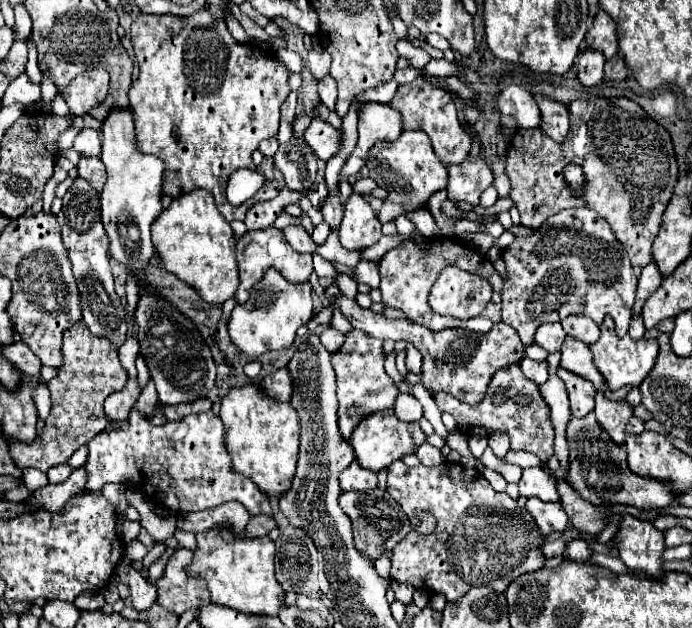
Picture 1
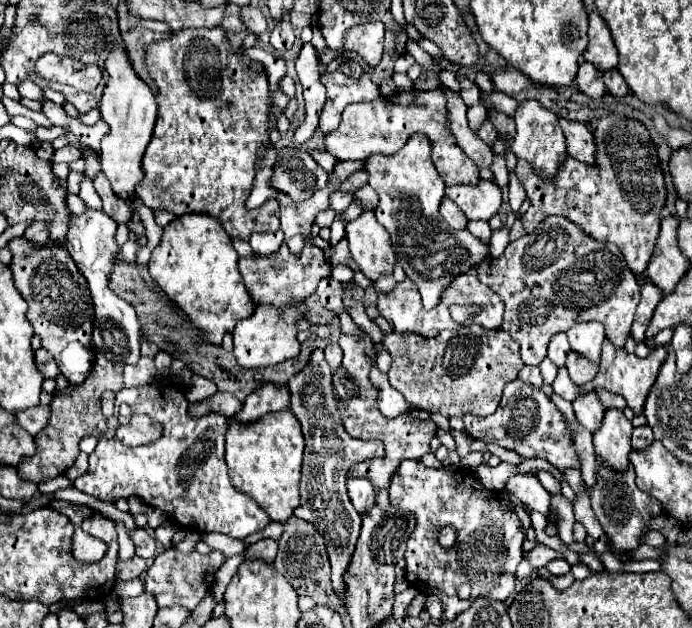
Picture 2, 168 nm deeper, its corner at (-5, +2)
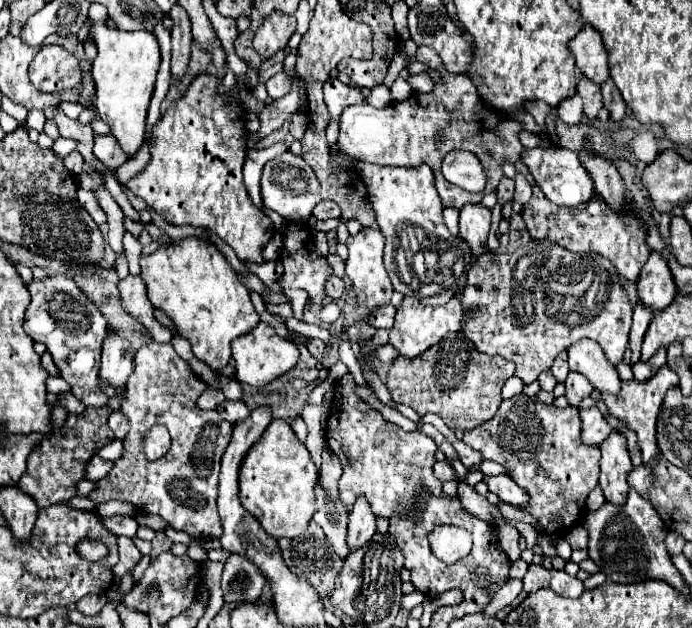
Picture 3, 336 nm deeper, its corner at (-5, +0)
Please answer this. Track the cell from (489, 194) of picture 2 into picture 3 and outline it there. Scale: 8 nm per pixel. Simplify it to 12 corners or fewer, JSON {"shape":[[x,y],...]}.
{"shape":[[481,204],[461,208],[461,238],[473,258],[487,252],[491,210]]}

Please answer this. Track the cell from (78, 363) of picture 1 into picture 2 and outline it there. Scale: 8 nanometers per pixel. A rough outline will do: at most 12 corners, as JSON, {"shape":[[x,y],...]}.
{"shape":[[97,352],[89,378],[53,394],[23,480],[55,478],[75,464],[83,436],[113,438],[101,394],[123,388],[123,366]]}

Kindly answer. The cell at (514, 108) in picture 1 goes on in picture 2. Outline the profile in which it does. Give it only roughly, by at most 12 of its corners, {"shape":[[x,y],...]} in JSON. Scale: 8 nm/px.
{"shape":[[519,102],[515,156],[551,180],[567,158],[559,118]]}

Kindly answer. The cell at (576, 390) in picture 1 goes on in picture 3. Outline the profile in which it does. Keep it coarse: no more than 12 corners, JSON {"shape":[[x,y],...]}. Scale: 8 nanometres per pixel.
{"shape":[[597,408],[581,410],[581,436],[601,446],[613,428]]}

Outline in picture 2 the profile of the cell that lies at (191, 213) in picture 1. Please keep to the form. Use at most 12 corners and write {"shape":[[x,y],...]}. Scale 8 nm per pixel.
{"shape":[[223,226],[163,228],[147,270],[221,344],[255,310]]}

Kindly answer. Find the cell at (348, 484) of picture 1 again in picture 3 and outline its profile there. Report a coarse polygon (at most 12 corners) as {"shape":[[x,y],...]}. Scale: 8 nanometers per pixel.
{"shape":[[361,496],[349,514],[349,550],[367,546],[375,516]]}

